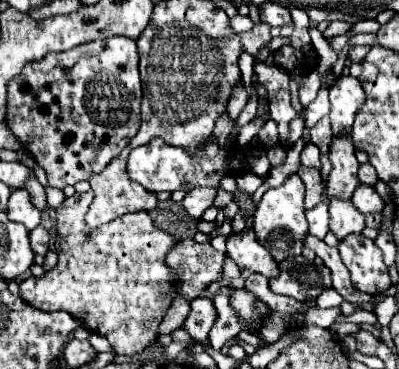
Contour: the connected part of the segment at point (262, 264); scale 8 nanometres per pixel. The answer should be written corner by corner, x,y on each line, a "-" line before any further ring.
245,228
243,232
229,234
227,236
227,254
235,260
237,266
243,270
243,278
247,278
251,272
259,272
267,278
273,278
279,274
275,258
255,240
255,230

